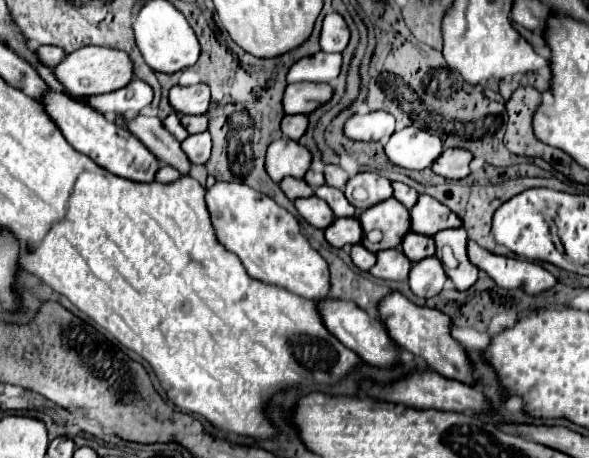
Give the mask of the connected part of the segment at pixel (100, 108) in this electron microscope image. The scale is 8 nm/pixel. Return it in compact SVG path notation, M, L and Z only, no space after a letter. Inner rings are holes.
M134 79L130 81L130 85L118 91L104 94L102 97L86 97L84 103L102 115L112 115L112 113L134 115L140 113L144 107L148 107L152 99L154 99L152 87L140 79Z

